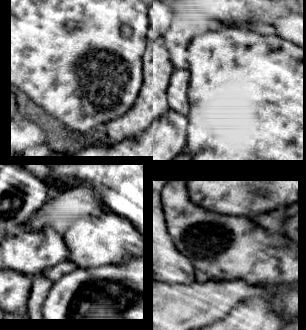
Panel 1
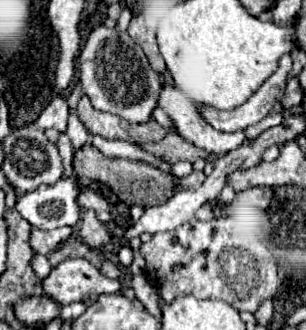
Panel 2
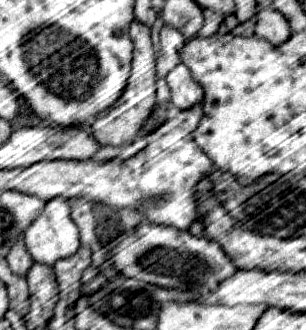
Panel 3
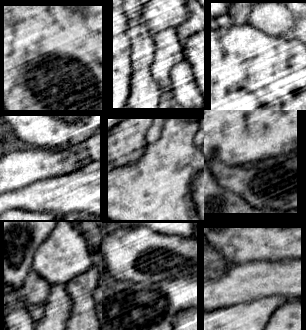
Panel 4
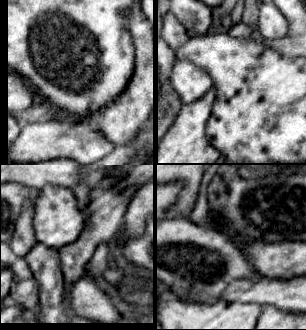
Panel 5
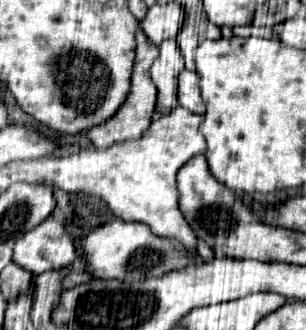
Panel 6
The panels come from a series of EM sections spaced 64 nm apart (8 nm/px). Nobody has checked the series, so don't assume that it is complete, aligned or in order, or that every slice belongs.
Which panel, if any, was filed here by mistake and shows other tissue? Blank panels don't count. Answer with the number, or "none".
2

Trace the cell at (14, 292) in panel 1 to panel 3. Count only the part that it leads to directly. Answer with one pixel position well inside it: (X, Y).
(20, 261)

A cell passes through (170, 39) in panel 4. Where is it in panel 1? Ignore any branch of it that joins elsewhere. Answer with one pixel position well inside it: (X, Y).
(160, 69)

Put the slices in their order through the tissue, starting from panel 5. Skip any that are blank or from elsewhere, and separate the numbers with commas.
5, 3, 4, 6, 1

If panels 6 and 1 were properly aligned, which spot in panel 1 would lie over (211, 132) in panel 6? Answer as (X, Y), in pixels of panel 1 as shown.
(197, 130)

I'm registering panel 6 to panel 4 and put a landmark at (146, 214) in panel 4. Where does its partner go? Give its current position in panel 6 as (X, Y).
(135, 200)

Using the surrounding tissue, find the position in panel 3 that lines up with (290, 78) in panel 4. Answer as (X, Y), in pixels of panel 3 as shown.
(293, 91)

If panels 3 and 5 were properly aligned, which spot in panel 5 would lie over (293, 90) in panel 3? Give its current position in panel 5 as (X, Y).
(294, 88)

